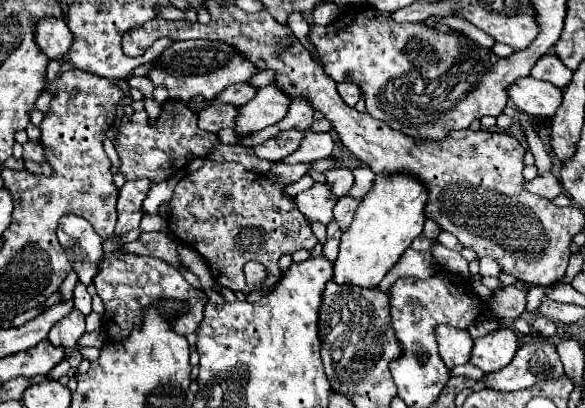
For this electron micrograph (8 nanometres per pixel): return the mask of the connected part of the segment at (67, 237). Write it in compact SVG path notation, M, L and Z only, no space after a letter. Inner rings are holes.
M66 214L58 226L58 240L72 264L72 270L78 274L78 282L90 286L100 272L100 262L104 256L102 238L90 228L90 222Z

